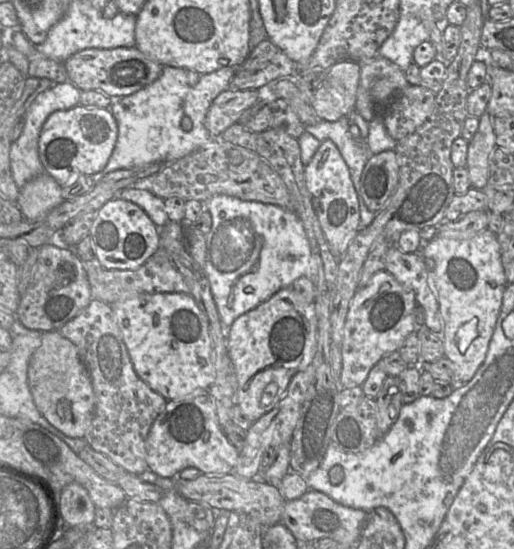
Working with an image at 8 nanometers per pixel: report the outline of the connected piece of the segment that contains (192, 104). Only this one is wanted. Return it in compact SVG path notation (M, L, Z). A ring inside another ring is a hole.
M164 66L159 77L151 84L131 95L113 99L109 109L117 121L118 138L104 169L91 175L94 182L101 181L114 170L131 169L149 163L170 163L211 141L214 137L204 125L206 113L213 100L229 88L239 68L226 66L208 74L199 74L197 84L189 86L185 69ZM183 117L190 118L192 122L189 131L181 128Z

